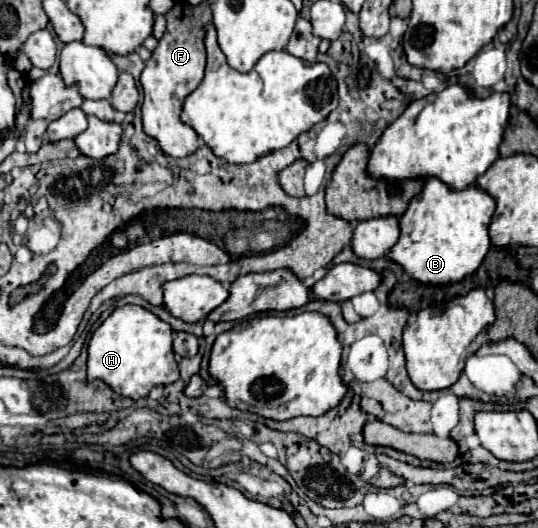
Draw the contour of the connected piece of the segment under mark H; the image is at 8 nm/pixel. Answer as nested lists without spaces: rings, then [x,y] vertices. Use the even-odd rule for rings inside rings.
[[[124,305],[92,333],[88,343],[88,373],[86,379],[104,381],[122,397],[142,399],[156,385],[168,385],[178,379],[178,363],[172,351],[172,327],[138,305]]]

